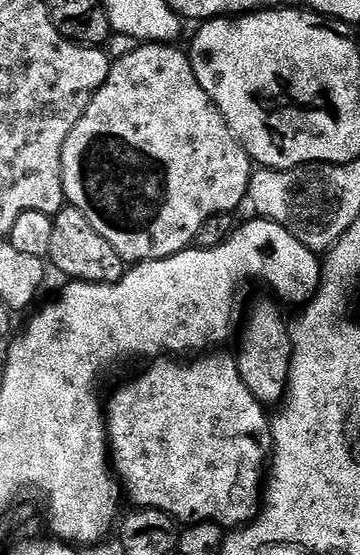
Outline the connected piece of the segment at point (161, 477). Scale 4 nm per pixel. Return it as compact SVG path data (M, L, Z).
M202 353L194 359L191 363L182 363L186 361L179 361L174 357L162 357L157 361L151 362L147 371L142 371L135 377L131 383L126 383L118 392L115 393L104 407L104 414L106 417L106 434L110 444L110 453L112 456L112 467L116 472L117 478L120 480L121 486L124 488L128 499L134 502L133 506L138 509L149 509L152 511L163 511L166 515L171 515L179 524L189 525L191 523L218 523L223 529L237 529L246 526L251 519L255 518L260 511L260 500L264 495L264 472L267 470L268 464L272 459L272 448L274 446L274 437L272 434L272 423L268 418L267 408L263 407L260 401L256 401L256 397L252 397L252 393L248 393L248 385L244 385L244 377L240 377L240 369L238 368L238 360L233 354L230 355L214 355L218 353Z

